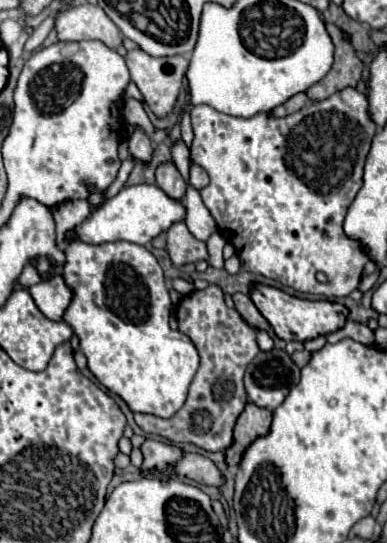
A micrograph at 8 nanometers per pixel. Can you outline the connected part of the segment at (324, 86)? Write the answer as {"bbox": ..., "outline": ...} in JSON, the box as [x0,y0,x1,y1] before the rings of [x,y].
{"bbox":[306,24,362,102],"outline":[[[326,24],[326,30],[334,42],[334,64],[332,70],[316,82],[316,86],[310,86],[306,90],[306,96],[312,102],[326,100],[328,96],[344,90],[344,88],[356,88],[358,80],[362,78],[362,60],[356,56],[350,42],[342,40],[342,32],[334,24]]]}

